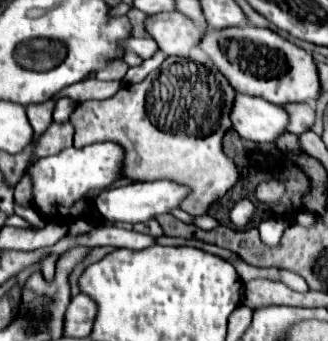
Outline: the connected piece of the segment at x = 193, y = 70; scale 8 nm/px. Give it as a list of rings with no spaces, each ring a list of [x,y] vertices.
[[[169,56],[165,62],[151,72],[139,84],[123,84],[121,90],[107,100],[85,100],[79,102],[71,114],[71,124],[75,128],[75,148],[83,148],[95,142],[115,142],[123,146],[123,178],[133,182],[151,182],[151,180],[171,180],[189,188],[185,200],[179,208],[191,216],[205,214],[207,208],[223,196],[237,180],[235,164],[223,154],[221,140],[223,132],[231,128],[229,110],[235,100],[235,90],[227,78],[217,68],[207,68],[193,60],[181,56]]]

